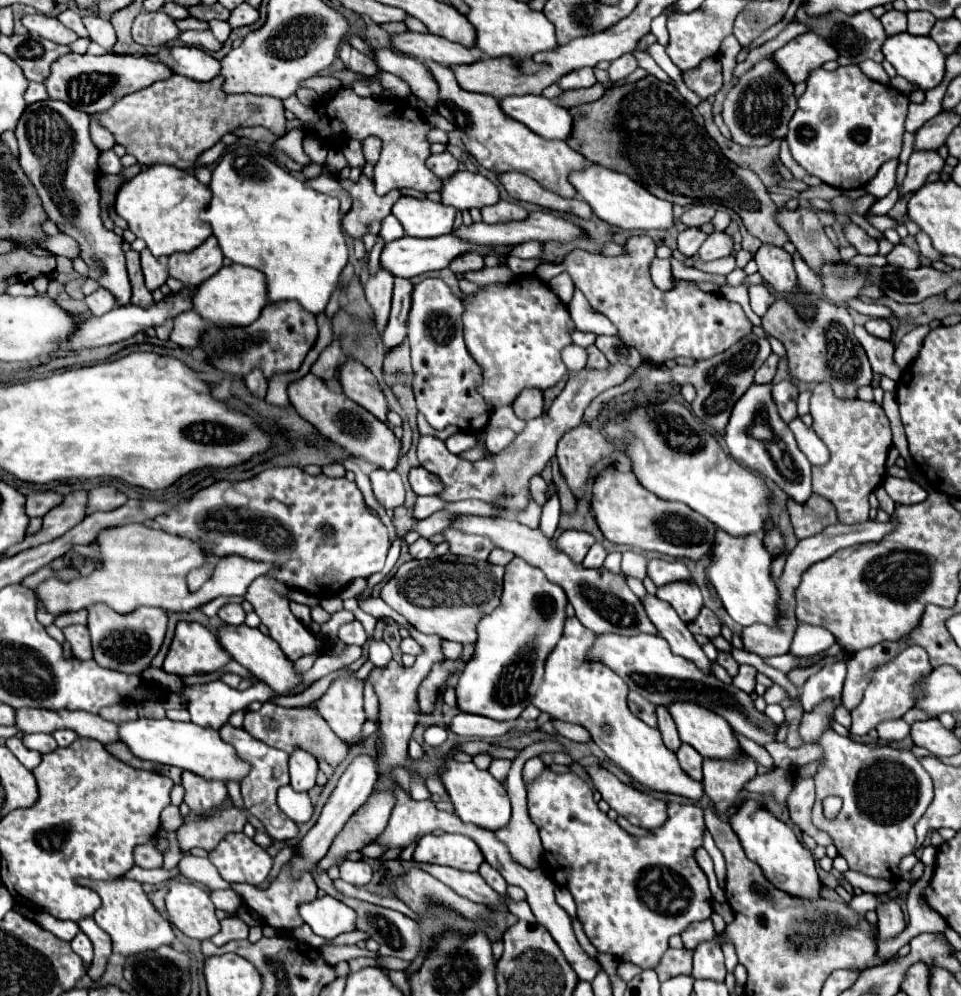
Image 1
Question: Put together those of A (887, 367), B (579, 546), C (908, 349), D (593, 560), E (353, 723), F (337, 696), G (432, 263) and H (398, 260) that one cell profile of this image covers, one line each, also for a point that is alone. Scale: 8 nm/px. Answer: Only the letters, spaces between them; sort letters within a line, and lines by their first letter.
A
B
C
D
E F
G H

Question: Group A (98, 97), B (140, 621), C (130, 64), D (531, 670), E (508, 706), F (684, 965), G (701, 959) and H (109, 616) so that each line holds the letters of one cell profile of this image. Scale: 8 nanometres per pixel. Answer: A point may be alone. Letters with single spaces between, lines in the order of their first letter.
A C
B H
D E
F
G

